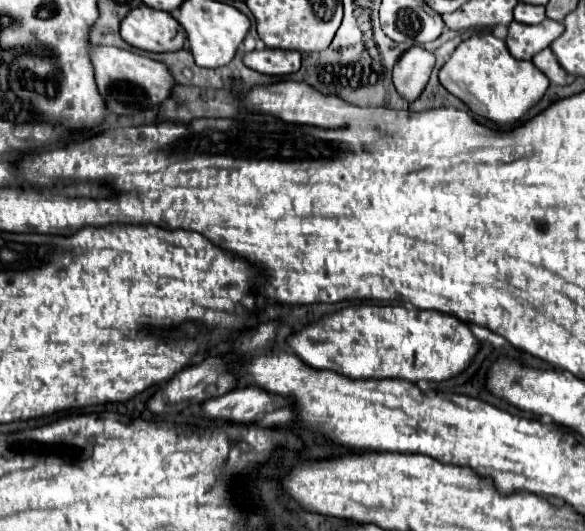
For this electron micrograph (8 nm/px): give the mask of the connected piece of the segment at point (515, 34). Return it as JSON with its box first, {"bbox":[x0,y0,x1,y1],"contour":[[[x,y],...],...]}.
{"bbox":[506,18,564,60],"contour":[[[548,18],[540,24],[534,24],[534,26],[512,22],[508,26],[506,44],[508,44],[508,50],[514,58],[532,60],[534,54],[548,48],[562,32],[564,32],[562,22],[554,22]]]}

